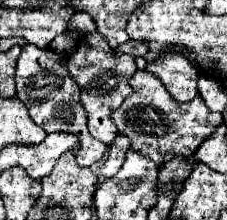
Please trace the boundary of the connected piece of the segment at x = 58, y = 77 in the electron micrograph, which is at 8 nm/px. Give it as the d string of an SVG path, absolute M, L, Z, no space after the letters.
M33 44L23 46L23 52L17 60L17 98L29 108L29 116L45 130L45 132L69 132L79 138L79 150L75 150L75 160L79 166L93 166L105 152L105 144L95 140L89 130L87 130L87 112L79 100L81 88L79 84L71 78L67 70L67 58L59 52L53 52L51 48L37 48Z

